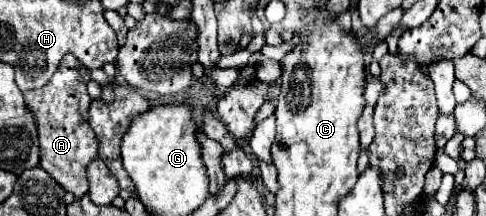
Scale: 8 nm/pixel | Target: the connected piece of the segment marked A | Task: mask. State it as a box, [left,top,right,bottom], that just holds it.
[25,54,97,198]

